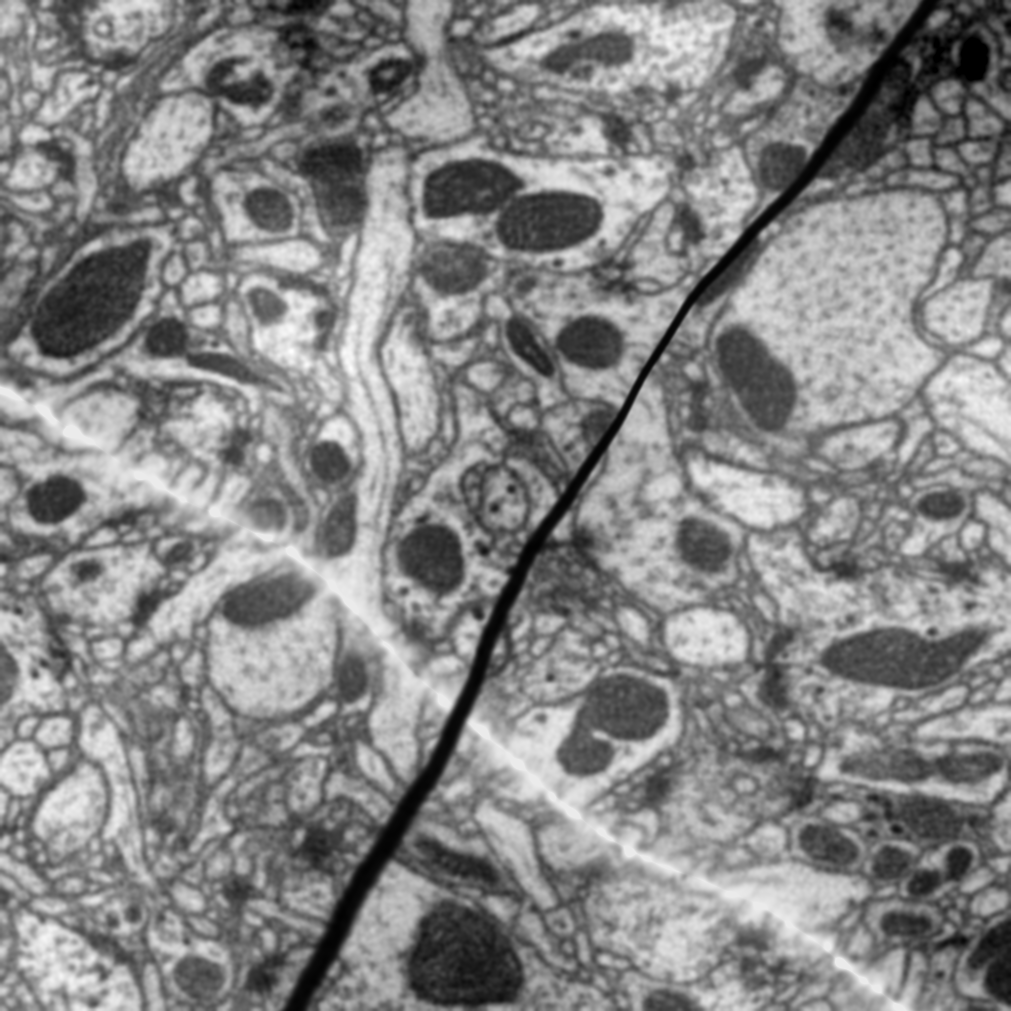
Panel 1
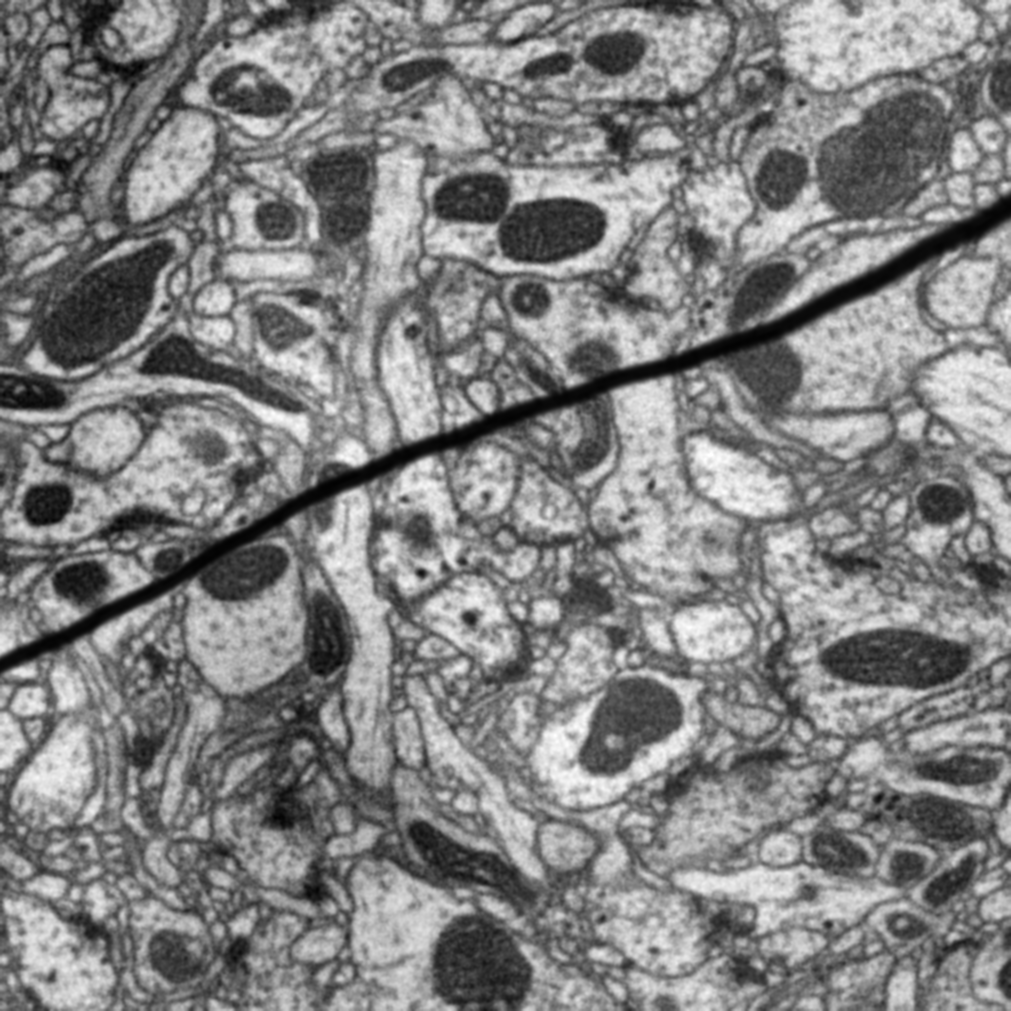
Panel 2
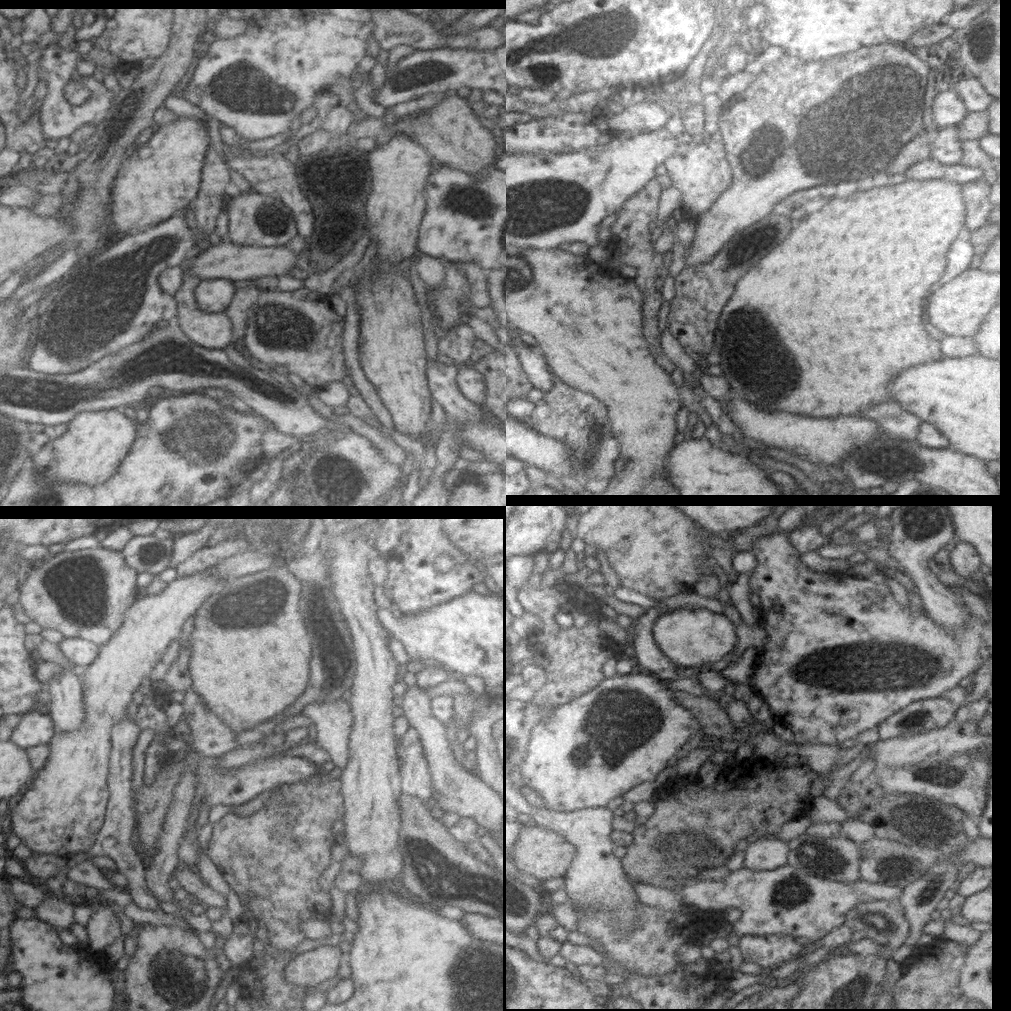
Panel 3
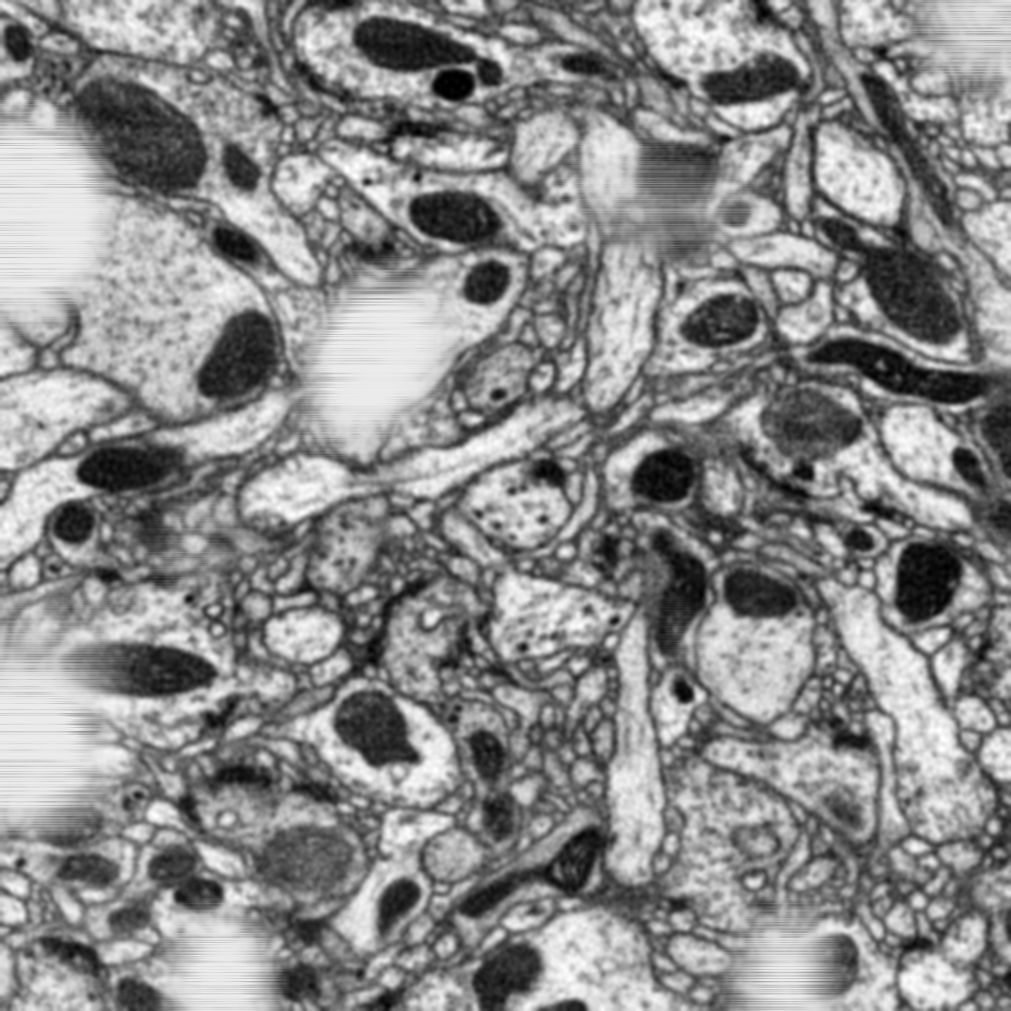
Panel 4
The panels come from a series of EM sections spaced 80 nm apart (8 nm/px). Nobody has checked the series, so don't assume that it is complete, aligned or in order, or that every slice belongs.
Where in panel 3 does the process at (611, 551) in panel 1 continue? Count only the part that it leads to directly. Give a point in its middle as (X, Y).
(587, 319)

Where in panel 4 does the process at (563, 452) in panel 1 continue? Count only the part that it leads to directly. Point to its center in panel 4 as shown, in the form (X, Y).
(431, 423)

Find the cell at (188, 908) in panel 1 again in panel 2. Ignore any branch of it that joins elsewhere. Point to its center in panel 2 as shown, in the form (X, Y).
(156, 860)

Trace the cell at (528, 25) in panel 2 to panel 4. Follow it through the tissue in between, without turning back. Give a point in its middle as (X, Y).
(461, 1)

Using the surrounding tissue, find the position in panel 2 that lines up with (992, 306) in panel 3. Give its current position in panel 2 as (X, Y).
(993, 294)

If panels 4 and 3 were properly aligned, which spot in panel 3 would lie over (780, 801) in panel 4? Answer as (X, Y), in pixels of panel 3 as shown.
(227, 814)

